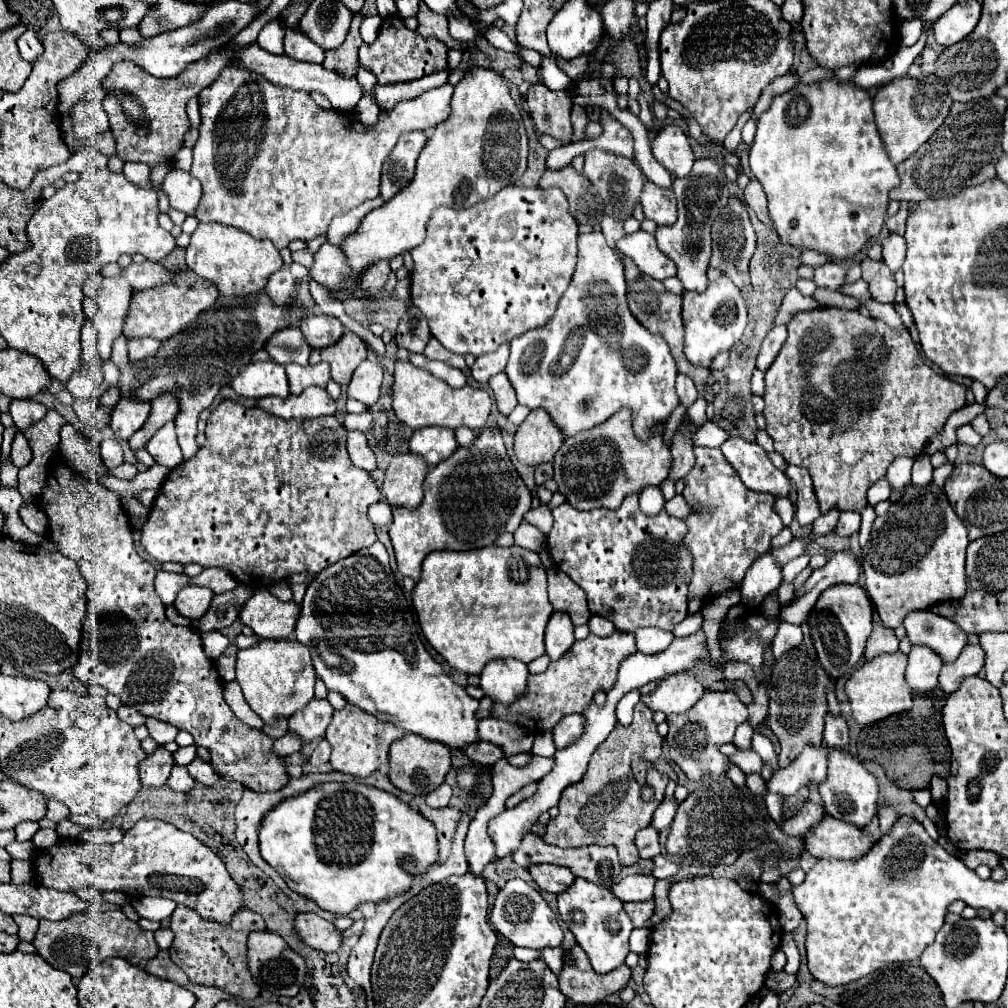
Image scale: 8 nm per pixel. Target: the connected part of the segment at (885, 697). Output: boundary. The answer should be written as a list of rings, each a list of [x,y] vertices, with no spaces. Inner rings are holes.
[[[900,650],[894,654],[880,654],[866,662],[862,668],[854,672],[854,676],[846,682],[846,694],[852,704],[852,716],[860,726],[878,722],[892,714],[904,712],[912,708],[912,692],[904,680],[908,656]]]

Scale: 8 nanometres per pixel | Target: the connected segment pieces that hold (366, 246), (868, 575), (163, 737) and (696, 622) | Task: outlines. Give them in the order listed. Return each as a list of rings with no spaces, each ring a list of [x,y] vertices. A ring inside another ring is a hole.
[[[484,68],[468,70],[468,76],[456,84],[450,118],[436,126],[434,134],[422,148],[412,182],[390,202],[384,202],[382,208],[368,212],[362,218],[358,232],[352,232],[342,242],[342,252],[346,254],[352,274],[348,286],[330,290],[330,296],[340,302],[352,298],[354,284],[360,282],[366,268],[380,260],[410,252],[422,244],[426,236],[426,220],[434,208],[470,208],[514,184],[526,172],[526,156],[528,138],[524,122],[502,76]]]
[[[936,484],[922,488],[908,486],[904,496],[884,516],[876,516],[870,540],[862,548],[862,566],[866,592],[884,626],[896,628],[914,610],[926,610],[938,602],[962,598],[966,592],[966,546],[966,526],[958,520],[944,490]]]
[[[148,718],[146,720],[146,728],[150,732],[150,736],[158,742],[158,744],[168,744],[176,738],[178,734],[178,728],[168,724],[168,722],[160,722],[160,720],[154,720],[154,718]]]
[[[702,612],[698,614],[688,614],[676,628],[674,628],[674,636],[690,636],[694,634],[698,628],[702,626]]]

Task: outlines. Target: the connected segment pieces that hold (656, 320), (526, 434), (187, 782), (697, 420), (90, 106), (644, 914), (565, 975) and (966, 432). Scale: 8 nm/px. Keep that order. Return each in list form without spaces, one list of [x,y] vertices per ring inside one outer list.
[[[624,258],[622,262],[624,262],[624,272],[626,272],[626,284],[628,284],[628,306],[630,306],[632,314],[636,316],[638,322],[644,324],[644,328],[648,328],[652,334],[660,334],[660,336],[666,340],[666,344],[668,344],[668,348],[670,348],[670,352],[672,352],[672,356],[674,356],[674,360],[676,360],[678,372],[690,376],[690,378],[694,380],[694,384],[702,390],[706,378],[710,376],[710,370],[708,370],[708,368],[698,368],[698,366],[690,364],[690,362],[686,360],[684,352],[682,352],[682,350],[684,350],[682,296],[668,292],[662,282],[658,282],[658,280],[654,280],[654,278],[650,278],[650,276],[644,276],[644,274],[638,270],[638,266],[636,266],[630,258]]]
[[[544,408],[532,410],[528,418],[518,426],[514,436],[514,450],[522,464],[544,464],[552,462],[554,454],[566,438],[562,430],[550,420],[550,414]]]
[[[174,766],[166,786],[176,792],[190,792],[194,786],[194,778],[188,774],[188,770],[184,766]]]
[[[698,398],[690,408],[688,408],[688,414],[690,414],[690,420],[696,424],[696,426],[704,426],[706,424],[706,400],[704,398]]]
[[[82,102],[70,112],[72,132],[76,138],[94,138],[96,134],[106,132],[108,116],[102,108],[102,102]]]
[[[646,900],[646,902],[626,902],[624,910],[628,912],[628,916],[632,918],[634,928],[642,928],[646,924],[646,920],[650,920],[652,912],[654,912],[654,900]]]
[[[574,946],[570,950],[570,956],[574,958],[574,964],[564,966],[560,974],[560,990],[570,1002],[600,1002],[606,996],[622,990],[630,980],[630,968],[626,964],[620,964],[616,970],[608,974],[596,974],[590,966],[586,952],[580,946]]]
[[[966,424],[966,426],[962,426],[962,428],[958,428],[958,442],[962,442],[962,444],[970,444],[970,446],[976,446],[978,442],[980,442],[980,434],[976,434],[974,430],[972,430],[972,426],[970,424]]]

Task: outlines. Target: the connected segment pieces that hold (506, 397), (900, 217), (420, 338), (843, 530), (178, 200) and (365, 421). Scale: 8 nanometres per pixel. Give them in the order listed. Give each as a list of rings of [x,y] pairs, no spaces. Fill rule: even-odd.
[[[502,372],[502,374],[496,374],[496,376],[492,376],[490,378],[490,388],[494,390],[494,394],[496,394],[496,404],[498,404],[498,410],[502,412],[502,414],[510,414],[512,410],[514,410],[514,406],[518,404],[518,400],[516,400],[516,392],[514,392],[514,386],[510,384],[510,380],[508,380],[508,376]]]
[[[900,202],[900,210],[890,216],[886,220],[890,232],[896,232],[896,234],[904,234],[904,224],[906,224],[906,218],[908,218],[908,202]]]
[[[408,306],[396,332],[396,344],[408,352],[422,352],[430,336],[430,328],[422,312],[416,306]]]
[[[842,512],[834,532],[838,536],[852,536],[858,530],[860,530],[860,514],[858,512]]]
[[[172,168],[164,176],[160,188],[168,196],[170,206],[174,210],[188,214],[188,216],[194,214],[194,210],[196,210],[196,206],[202,198],[200,182],[190,172],[184,172],[184,170],[178,170],[178,168]]]
[[[366,410],[366,412],[362,412],[362,414],[346,414],[346,420],[344,420],[346,430],[358,430],[358,432],[362,432],[362,434],[368,432],[370,424],[372,424],[372,414],[370,414],[370,410]]]

